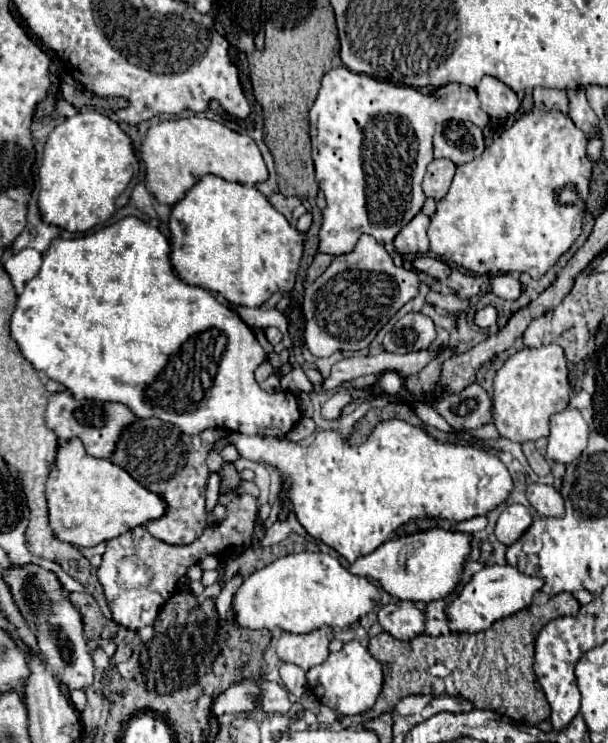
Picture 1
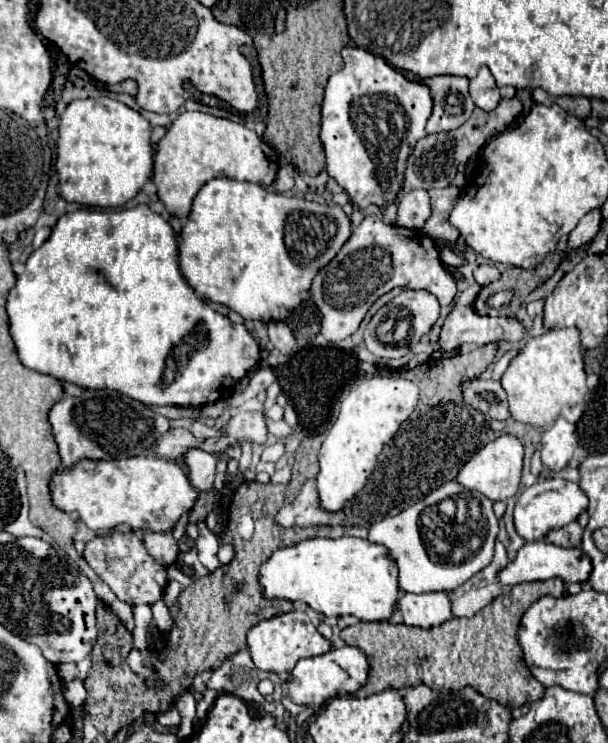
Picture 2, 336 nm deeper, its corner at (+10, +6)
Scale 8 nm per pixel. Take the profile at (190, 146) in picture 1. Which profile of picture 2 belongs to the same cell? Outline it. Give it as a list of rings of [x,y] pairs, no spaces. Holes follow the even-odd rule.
[[[192,111],[180,113],[166,129],[164,139],[156,147],[154,155],[154,185],[166,211],[178,219],[186,219],[192,209],[192,201],[200,187],[216,177],[228,177],[236,181],[250,181],[256,185],[272,185],[278,173],[276,151],[242,123],[214,117],[208,113]]]

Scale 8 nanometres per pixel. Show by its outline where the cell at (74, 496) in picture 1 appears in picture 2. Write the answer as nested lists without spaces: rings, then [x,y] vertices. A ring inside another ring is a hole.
[[[140,455],[112,461],[80,461],[74,469],[62,469],[50,483],[52,501],[62,511],[76,511],[90,529],[112,529],[128,525],[134,531],[170,531],[182,513],[190,511],[198,499],[186,469],[170,459]]]

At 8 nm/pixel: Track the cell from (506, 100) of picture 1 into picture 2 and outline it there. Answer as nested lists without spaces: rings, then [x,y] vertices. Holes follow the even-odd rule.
[[[482,67],[480,73],[470,81],[470,95],[476,103],[476,107],[480,107],[484,111],[492,111],[500,103],[500,91],[498,91],[496,81],[488,67]]]

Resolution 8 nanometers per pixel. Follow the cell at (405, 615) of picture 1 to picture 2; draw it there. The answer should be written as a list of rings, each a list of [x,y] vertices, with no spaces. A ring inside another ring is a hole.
[[[446,591],[432,593],[402,593],[398,599],[398,609],[404,615],[406,625],[416,625],[422,629],[430,629],[442,625],[452,617],[450,597]]]

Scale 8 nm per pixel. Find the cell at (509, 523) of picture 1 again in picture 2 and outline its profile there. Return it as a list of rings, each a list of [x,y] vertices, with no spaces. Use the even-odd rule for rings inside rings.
[[[546,477],[546,479],[538,479],[532,487],[528,487],[518,497],[516,507],[514,507],[514,527],[518,535],[524,537],[526,541],[538,541],[538,539],[544,539],[548,531],[560,529],[576,521],[578,515],[586,509],[588,509],[588,497],[576,481]]]

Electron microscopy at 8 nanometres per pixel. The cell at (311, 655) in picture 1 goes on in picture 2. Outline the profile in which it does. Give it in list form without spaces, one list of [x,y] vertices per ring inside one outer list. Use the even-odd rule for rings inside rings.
[[[294,609],[282,615],[276,615],[272,619],[260,621],[248,631],[248,649],[252,655],[252,661],[262,671],[274,671],[274,673],[290,673],[298,659],[304,657],[316,657],[324,655],[332,649],[332,643],[322,637],[310,617],[302,609]]]

